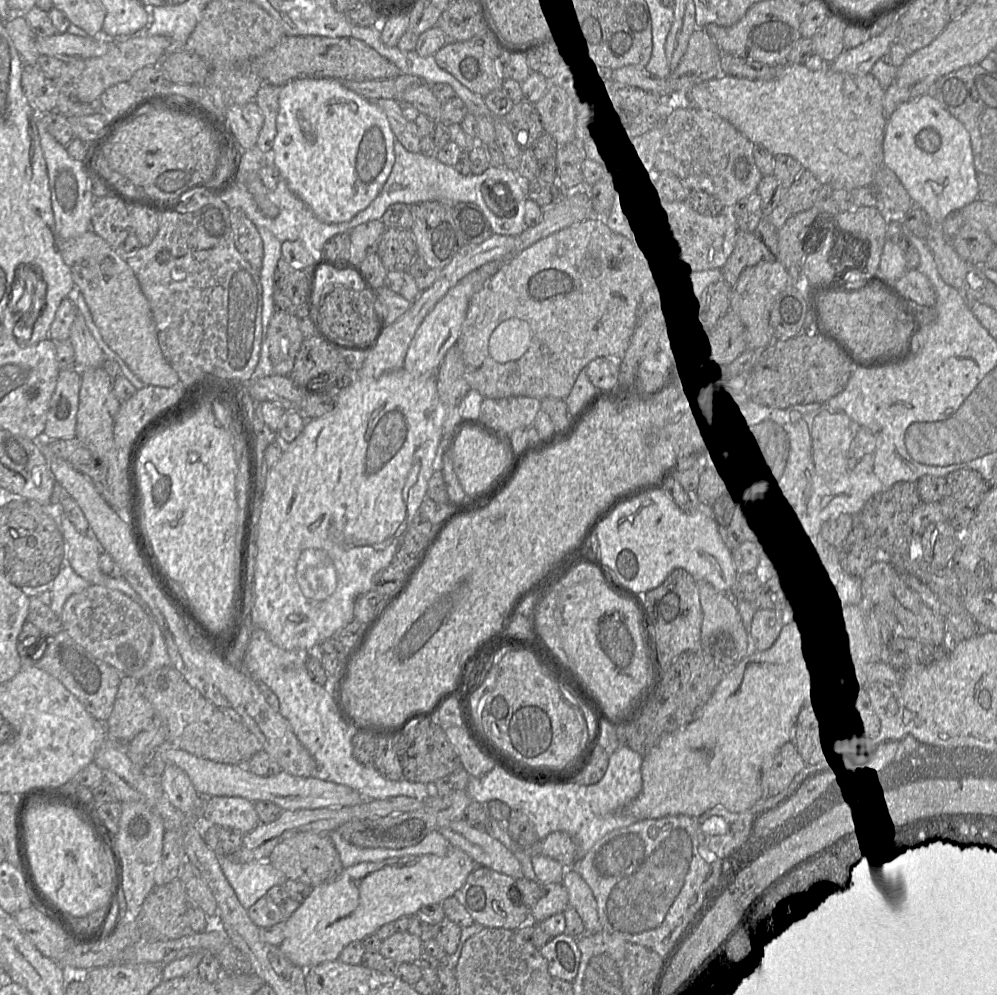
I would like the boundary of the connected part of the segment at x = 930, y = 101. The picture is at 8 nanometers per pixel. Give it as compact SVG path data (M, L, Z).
M924 95L909 99L900 104L887 120L883 140L883 157L884 165L895 173L915 206L927 213L929 234L926 243L930 250L932 241L950 242L943 232L945 218L951 212L960 211L977 200L979 192L971 138L964 125L934 97Z

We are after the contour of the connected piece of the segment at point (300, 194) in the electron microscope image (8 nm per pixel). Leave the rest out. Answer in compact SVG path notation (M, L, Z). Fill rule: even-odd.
M300 77L280 87L272 164L289 189L320 221L349 221L377 197L395 163L395 136L385 113L374 101L361 97L334 78Z

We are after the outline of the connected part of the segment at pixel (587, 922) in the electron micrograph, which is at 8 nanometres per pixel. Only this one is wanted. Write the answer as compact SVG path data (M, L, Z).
M566 868L562 883L569 894L569 906L576 909L583 921L584 934L603 930L593 891L577 870Z

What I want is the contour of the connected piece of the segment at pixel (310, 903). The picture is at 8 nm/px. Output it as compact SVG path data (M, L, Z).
M450 847L445 856L424 854L394 857L344 868L335 880L312 887L308 897L285 920L284 940L279 948L293 964L305 970L324 962L338 960L343 949L350 943L362 942L383 925L394 923L400 917L415 916L423 906L442 904L445 899L454 896L477 866L478 864L463 850Z

